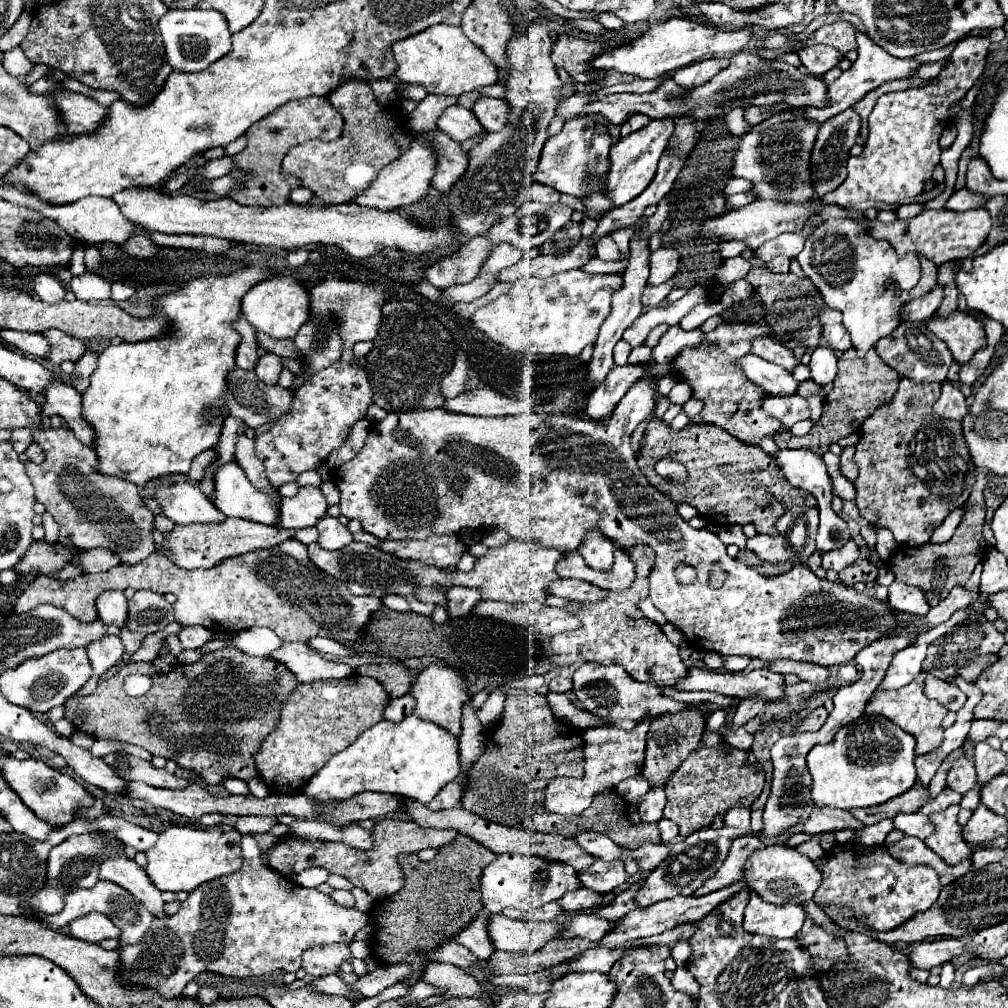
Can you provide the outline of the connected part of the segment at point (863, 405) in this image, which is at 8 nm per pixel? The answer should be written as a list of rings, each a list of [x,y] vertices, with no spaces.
[[[854,348],[842,352],[838,370],[840,370],[840,378],[836,378],[832,382],[832,390],[824,400],[824,412],[822,412],[820,420],[812,426],[812,430],[806,436],[792,436],[786,442],[788,448],[806,448],[806,450],[822,456],[824,452],[828,452],[828,446],[832,442],[838,442],[840,438],[844,438],[852,432],[850,430],[852,422],[862,424],[862,420],[868,418],[882,402],[888,402],[888,398],[892,398],[896,392],[896,382],[900,380],[900,374],[896,370],[888,368],[888,364],[884,364],[884,360],[880,360],[880,356],[876,354],[874,348],[866,354],[866,358],[860,358]]]

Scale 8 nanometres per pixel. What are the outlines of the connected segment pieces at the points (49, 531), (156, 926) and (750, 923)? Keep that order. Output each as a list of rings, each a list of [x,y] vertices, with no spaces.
[[[44,512],[42,516],[44,516],[42,526],[44,526],[44,530],[46,530],[44,540],[48,540],[48,542],[56,542],[56,540],[58,540],[58,524],[56,524],[56,520],[50,516],[50,512]]]
[[[244,834],[240,848],[244,858],[240,870],[200,884],[182,902],[178,914],[166,920],[154,920],[152,932],[148,932],[148,936],[144,936],[140,944],[120,948],[122,980],[134,982],[138,986],[152,986],[162,996],[172,998],[178,996],[184,986],[204,970],[232,978],[262,976],[274,970],[296,972],[302,966],[302,952],[306,948],[328,942],[352,940],[354,932],[368,924],[364,912],[356,908],[344,908],[336,904],[328,894],[322,894],[316,888],[302,888],[296,882],[290,882],[286,876],[272,872],[272,868],[262,862],[262,854],[256,844],[256,834]]]
[[[756,892],[750,894],[744,912],[744,930],[750,934],[764,934],[768,938],[796,938],[804,924],[804,910],[794,904],[776,906],[760,900]]]

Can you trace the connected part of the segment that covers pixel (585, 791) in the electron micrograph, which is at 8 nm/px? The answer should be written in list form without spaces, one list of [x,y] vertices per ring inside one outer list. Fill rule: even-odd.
[[[642,720],[636,724],[634,730],[624,730],[624,728],[610,728],[610,726],[602,726],[602,728],[588,728],[582,732],[582,740],[584,740],[584,778],[578,780],[578,786],[568,786],[566,788],[566,802],[554,802],[554,788],[544,788],[546,800],[544,800],[544,810],[546,812],[556,812],[556,814],[564,814],[564,816],[572,816],[572,814],[580,814],[584,812],[594,794],[600,794],[608,788],[614,788],[618,782],[636,776],[642,772],[642,764],[644,764],[644,748],[646,748],[646,734],[648,734],[648,720]]]

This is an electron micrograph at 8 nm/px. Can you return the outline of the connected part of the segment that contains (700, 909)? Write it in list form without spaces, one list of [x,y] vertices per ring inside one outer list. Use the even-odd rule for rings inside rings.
[[[742,882],[738,884],[732,884],[732,888],[724,888],[724,890],[718,890],[718,892],[710,892],[706,896],[676,896],[676,898],[670,898],[670,900],[662,900],[662,902],[656,902],[648,908],[636,908],[632,912],[628,912],[626,916],[622,916],[620,920],[616,920],[614,928],[608,930],[598,942],[596,946],[598,948],[616,948],[616,946],[622,946],[624,942],[628,940],[634,940],[634,938],[644,938],[644,936],[654,936],[654,934],[660,934],[660,932],[666,932],[682,922],[690,922],[690,920],[698,920],[700,916],[706,916],[708,910],[716,908],[716,904],[724,902],[728,896],[736,894],[736,890],[742,890],[746,888]]]

